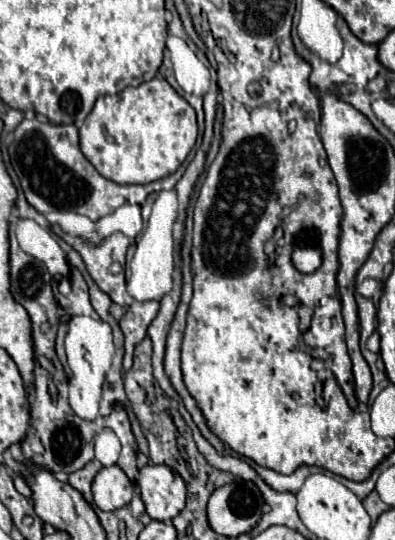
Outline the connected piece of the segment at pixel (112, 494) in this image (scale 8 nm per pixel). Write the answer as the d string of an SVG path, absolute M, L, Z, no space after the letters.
M102 467L92 481L94 503L104 511L116 511L130 503L134 495L134 485L126 473L118 467Z

